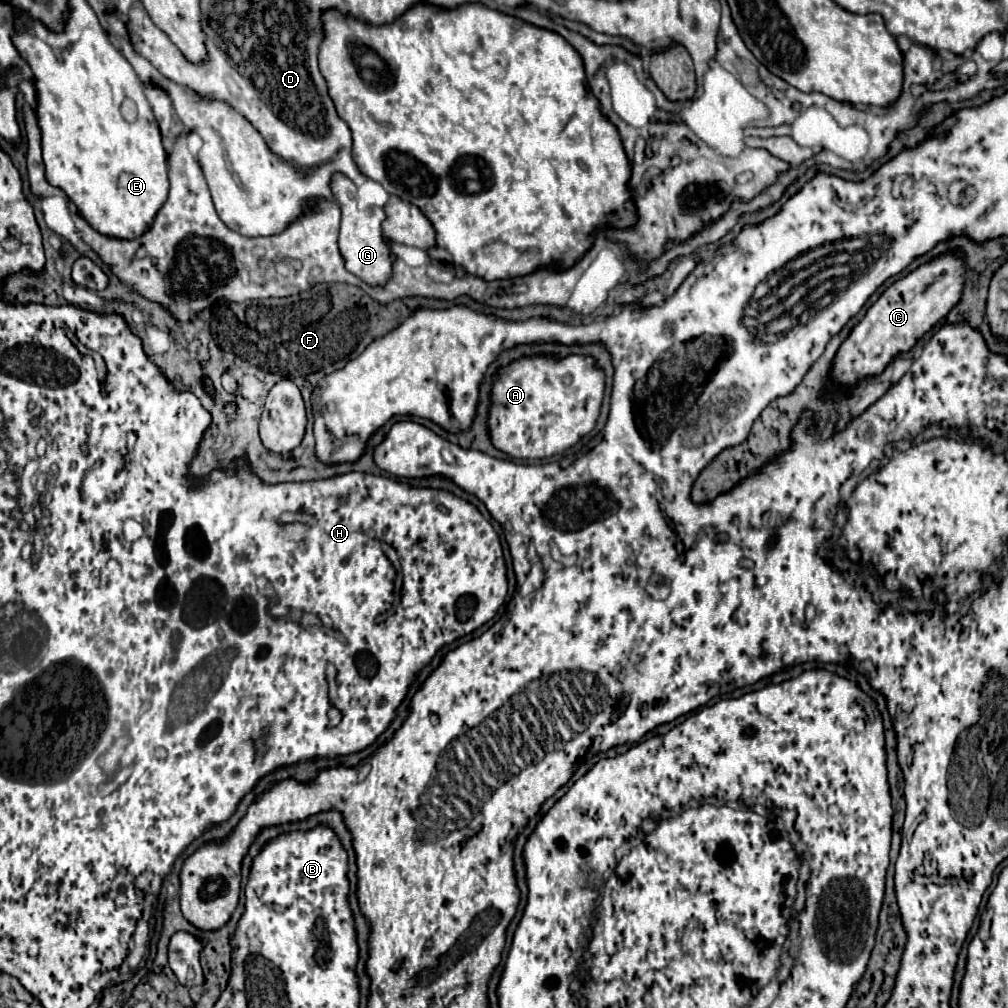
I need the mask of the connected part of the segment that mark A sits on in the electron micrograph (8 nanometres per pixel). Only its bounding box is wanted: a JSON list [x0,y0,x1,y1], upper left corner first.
[487,355,605,461]

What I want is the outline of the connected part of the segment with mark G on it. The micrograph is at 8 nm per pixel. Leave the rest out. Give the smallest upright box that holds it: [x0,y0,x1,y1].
[331,173,393,285]

